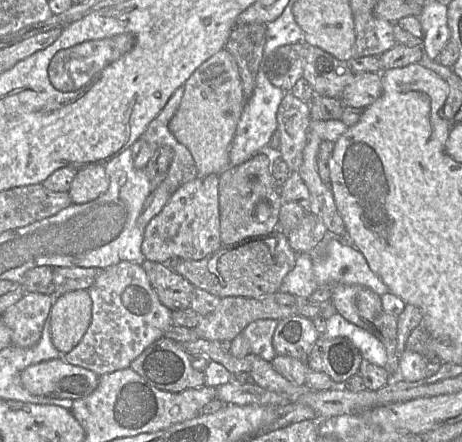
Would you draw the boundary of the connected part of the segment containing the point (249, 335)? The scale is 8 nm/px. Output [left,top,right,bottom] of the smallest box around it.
[243,319,277,362]

